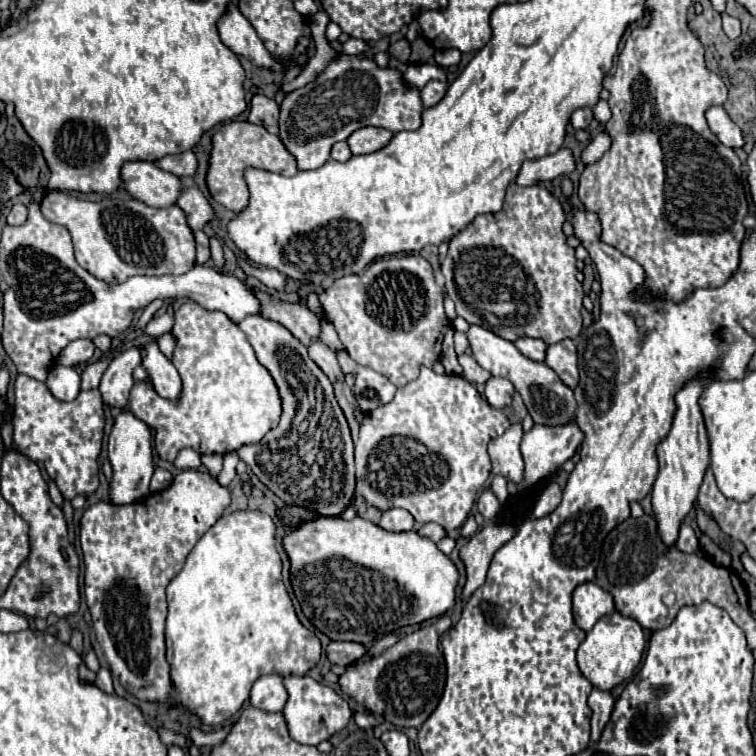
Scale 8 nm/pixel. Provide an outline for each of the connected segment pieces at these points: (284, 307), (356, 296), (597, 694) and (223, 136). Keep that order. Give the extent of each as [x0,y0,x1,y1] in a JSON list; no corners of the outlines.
[[251,287,321,345],[319,255,451,387],[589,689,615,741],[205,121,297,213]]

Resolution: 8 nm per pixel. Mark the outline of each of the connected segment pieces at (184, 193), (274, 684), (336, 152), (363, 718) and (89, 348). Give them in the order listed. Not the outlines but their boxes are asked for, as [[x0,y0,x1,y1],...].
[[177,185,215,231],[249,675,287,713],[331,141,351,161],[353,712,380,729],[57,340,95,367]]

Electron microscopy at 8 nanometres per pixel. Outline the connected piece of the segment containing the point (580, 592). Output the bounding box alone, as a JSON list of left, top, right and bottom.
[573,581,615,631]

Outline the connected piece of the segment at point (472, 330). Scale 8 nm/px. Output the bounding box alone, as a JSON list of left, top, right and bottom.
[467,325,575,425]

